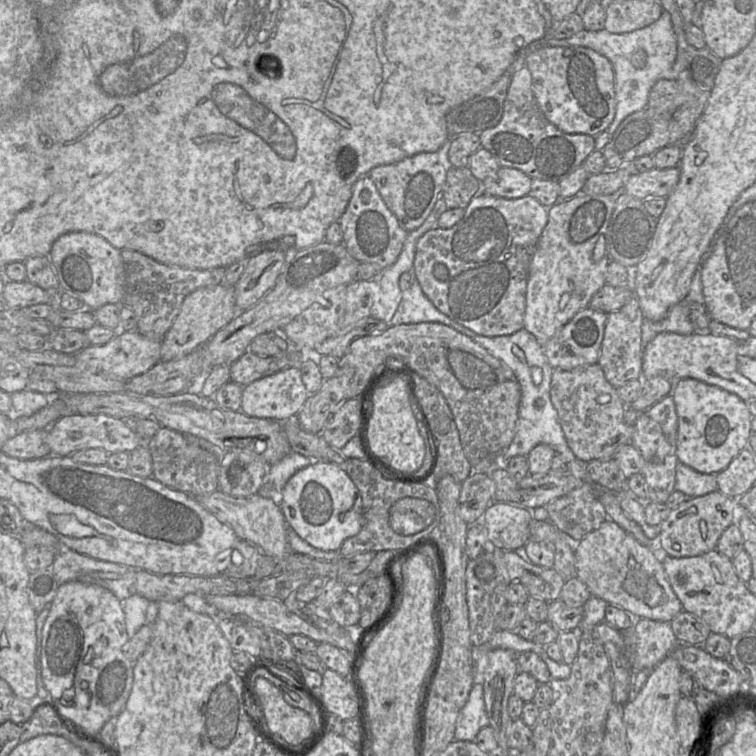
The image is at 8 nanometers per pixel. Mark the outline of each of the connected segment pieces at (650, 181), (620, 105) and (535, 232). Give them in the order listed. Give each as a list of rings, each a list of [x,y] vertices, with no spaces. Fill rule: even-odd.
[[[652,168],[645,172],[634,173],[624,184],[623,192],[644,201],[648,198],[666,198],[679,181],[680,170]]]
[[[665,10],[654,23],[631,32],[615,34],[605,28],[598,31],[583,29],[569,38],[549,38],[545,46],[586,47],[605,56],[611,62],[615,78],[616,111],[613,121],[606,129],[610,135],[613,135],[627,116],[647,108],[650,90],[658,80],[675,80],[673,65],[677,56],[677,37],[671,16]]]
[[[481,192],[475,196],[465,208],[463,218],[451,228],[434,228],[424,233],[417,241],[412,273],[414,278],[419,282],[424,294],[434,304],[434,306],[443,314],[448,316],[458,324],[468,328],[474,333],[482,336],[494,337],[511,335],[523,328],[525,307],[526,307],[526,290],[529,265],[532,255],[535,251],[539,237],[547,224],[547,208],[542,206],[534,197],[527,195],[517,199],[506,199],[495,197]],[[437,263],[444,264],[449,270],[449,276],[446,280],[440,281],[435,278],[433,269]]]

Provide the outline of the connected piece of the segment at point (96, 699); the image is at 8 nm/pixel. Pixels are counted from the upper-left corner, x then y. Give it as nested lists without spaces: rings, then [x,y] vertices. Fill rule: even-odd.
[[[69,581],[59,585],[57,593],[50,604],[49,614],[42,629],[42,681],[52,697],[51,702],[58,707],[61,714],[70,721],[77,731],[88,737],[99,738],[99,732],[104,724],[110,719],[116,719],[127,703],[133,685],[134,668],[134,663],[123,654],[123,647],[128,640],[122,601],[116,598],[112,592],[97,584],[86,584],[79,581]]]

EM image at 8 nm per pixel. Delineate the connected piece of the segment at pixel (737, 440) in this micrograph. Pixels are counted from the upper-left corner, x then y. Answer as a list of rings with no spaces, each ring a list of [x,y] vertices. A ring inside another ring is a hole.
[[[693,378],[676,381],[672,396],[678,417],[677,459],[679,462],[704,474],[718,474],[728,467],[741,450],[748,447],[752,435],[752,415],[748,403],[740,397]]]

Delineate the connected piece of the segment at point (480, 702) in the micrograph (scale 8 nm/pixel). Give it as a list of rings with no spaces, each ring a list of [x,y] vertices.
[[[474,684],[461,709],[455,729],[455,741],[473,742],[479,731],[489,725],[483,684]]]

